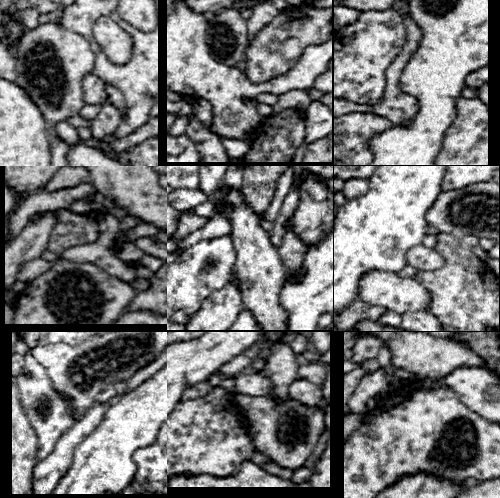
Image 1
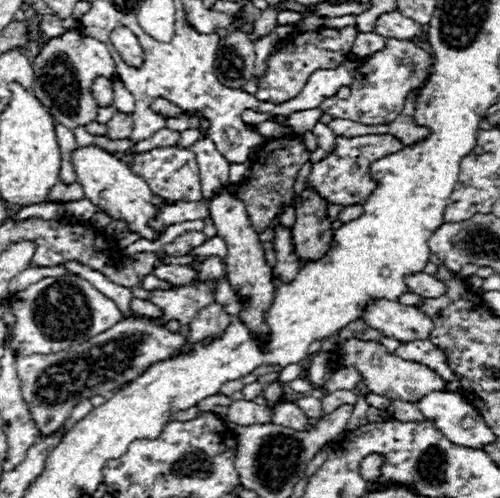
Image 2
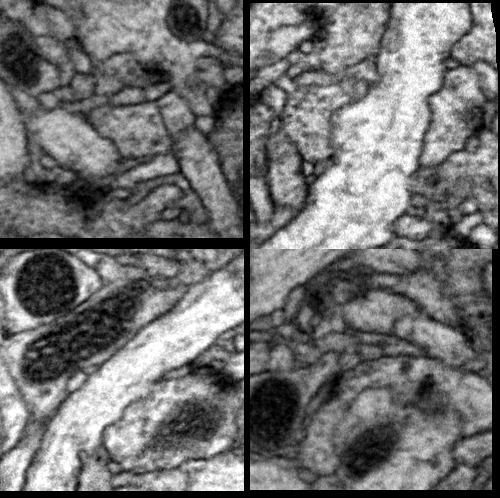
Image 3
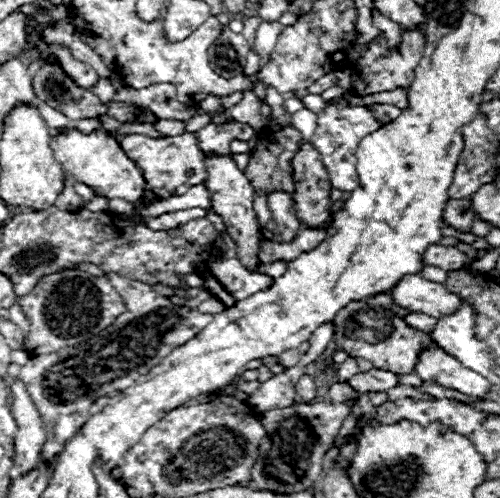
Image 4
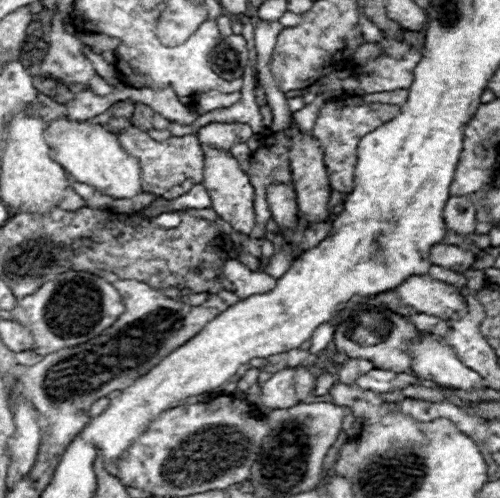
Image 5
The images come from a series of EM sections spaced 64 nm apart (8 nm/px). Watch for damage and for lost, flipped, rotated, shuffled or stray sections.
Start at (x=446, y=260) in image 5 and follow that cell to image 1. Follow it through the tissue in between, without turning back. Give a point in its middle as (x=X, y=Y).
(x=424, y=259)

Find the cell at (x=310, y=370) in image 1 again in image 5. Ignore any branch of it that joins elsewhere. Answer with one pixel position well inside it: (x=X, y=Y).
(x=419, y=480)

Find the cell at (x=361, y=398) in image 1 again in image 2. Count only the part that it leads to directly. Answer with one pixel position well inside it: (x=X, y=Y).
(x=279, y=456)

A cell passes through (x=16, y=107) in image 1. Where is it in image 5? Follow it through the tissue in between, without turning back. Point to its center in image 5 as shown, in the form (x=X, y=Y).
(x=30, y=182)

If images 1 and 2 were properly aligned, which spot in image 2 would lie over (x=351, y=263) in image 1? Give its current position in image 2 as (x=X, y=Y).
(x=346, y=286)

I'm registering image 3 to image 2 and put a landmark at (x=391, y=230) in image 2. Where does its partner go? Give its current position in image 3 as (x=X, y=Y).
(x=367, y=178)

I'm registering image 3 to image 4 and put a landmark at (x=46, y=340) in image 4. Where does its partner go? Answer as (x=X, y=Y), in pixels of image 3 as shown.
(x=22, y=319)

